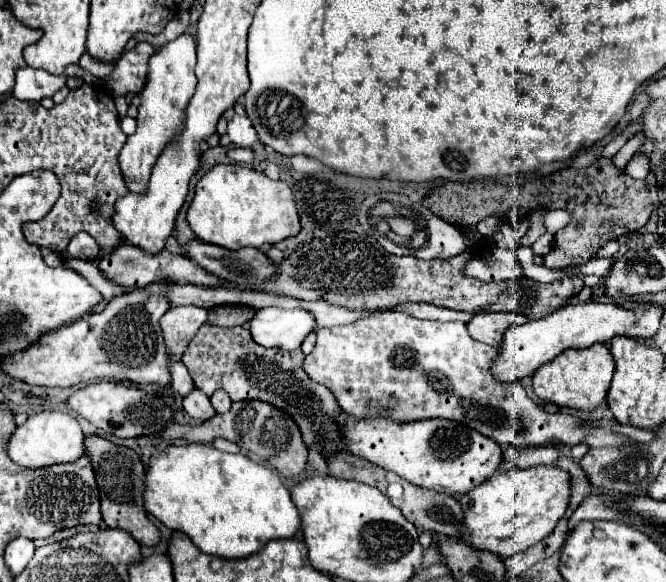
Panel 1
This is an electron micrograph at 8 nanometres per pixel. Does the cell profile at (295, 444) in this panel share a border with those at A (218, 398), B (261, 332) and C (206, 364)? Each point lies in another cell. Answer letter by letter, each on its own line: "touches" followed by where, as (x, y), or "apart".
A: touches (225, 411)
B: apart
C: touches (282, 411)

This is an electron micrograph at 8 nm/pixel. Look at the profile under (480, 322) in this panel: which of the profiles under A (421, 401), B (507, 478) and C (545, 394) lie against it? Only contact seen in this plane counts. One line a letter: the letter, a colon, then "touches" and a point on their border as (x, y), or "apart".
A: touches (478, 340)
B: apart
C: apart

